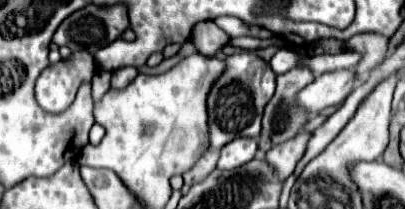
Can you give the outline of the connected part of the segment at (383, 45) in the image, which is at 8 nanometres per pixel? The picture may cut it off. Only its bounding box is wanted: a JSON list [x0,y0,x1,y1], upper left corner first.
[347,34,387,80]

